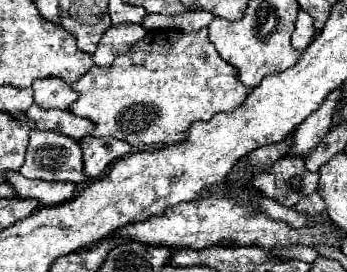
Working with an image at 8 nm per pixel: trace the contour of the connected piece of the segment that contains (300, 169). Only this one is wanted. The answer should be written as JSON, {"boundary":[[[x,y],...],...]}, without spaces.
{"boundary":[[[283,157],[273,163],[269,171],[253,175],[249,185],[261,195],[285,207],[293,207],[297,201],[317,189],[317,179],[317,173],[305,169],[303,157]]]}

